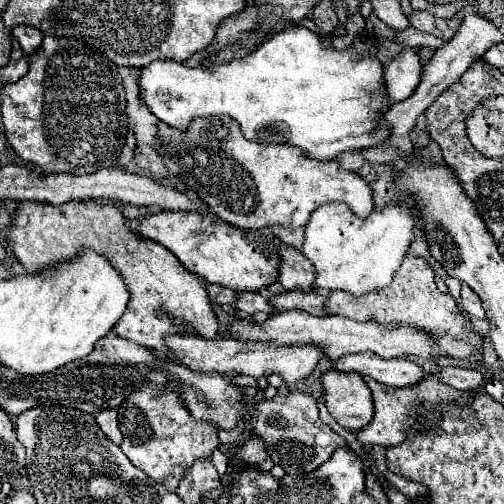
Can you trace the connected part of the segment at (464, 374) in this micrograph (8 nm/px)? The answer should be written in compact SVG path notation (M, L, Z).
M445 367L439 373L441 381L447 385L461 389L461 391L473 391L479 389L483 383L483 375L477 369L463 369L463 367Z

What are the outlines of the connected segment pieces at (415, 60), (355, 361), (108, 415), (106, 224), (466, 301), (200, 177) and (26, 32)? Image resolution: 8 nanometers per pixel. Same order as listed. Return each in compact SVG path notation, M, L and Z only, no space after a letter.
M403 49L389 65L383 67L385 79L385 95L389 105L405 101L413 95L415 87L421 79L421 63L415 49Z
M359 353L359 355L345 355L335 361L337 371L355 371L363 377L371 377L377 383L389 387L405 387L417 383L425 371L409 361L409 359L381 359L373 353Z
M103 409L97 413L97 425L101 431L117 445L121 445L121 431L117 427L117 411L115 409Z
M21 201L15 213L15 225L5 231L5 239L13 241L15 257L27 273L33 275L57 263L73 261L83 249L93 249L103 255L121 273L131 293L123 317L113 327L117 337L153 349L159 355L173 357L165 345L167 335L185 333L189 329L205 339L217 339L219 335L219 321L207 295L207 285L197 275L189 273L163 245L145 241L129 231L121 209L115 205L101 205L97 201L69 201L63 205Z
M467 285L461 287L461 303L463 303L463 309L475 317L475 319L485 319L485 311L481 307L481 299L477 293L473 293Z
M223 117L223 125L229 131L225 143L219 143L209 135L209 121L205 119L193 121L189 133L167 129L167 125L159 123L157 137L157 153L165 159L167 169L179 179L185 177L187 187L193 189L223 221L237 229L263 229L273 225L297 229L325 203L347 203L361 219L367 219L373 211L373 189L365 185L365 179L357 173L343 171L337 161L311 159L299 149L285 145L247 141L237 121L229 121L229 117Z
M27 25L15 27L15 29L11 31L11 35L19 41L19 45L21 45L21 49L23 49L25 55L31 55L31 53L41 45L41 41L43 41L43 33L37 31L37 29L31 29L31 27L27 27Z

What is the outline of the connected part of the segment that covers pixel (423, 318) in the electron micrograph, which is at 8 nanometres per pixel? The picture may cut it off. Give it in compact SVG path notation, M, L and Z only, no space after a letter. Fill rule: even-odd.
M407 255L401 267L395 271L391 285L385 289L361 297L353 297L351 293L329 293L329 309L333 309L335 315L345 315L355 321L413 321L413 325L433 329L433 333L441 337L441 357L467 359L483 345L483 339L465 325L455 299L449 293L439 293L435 273L421 257Z

